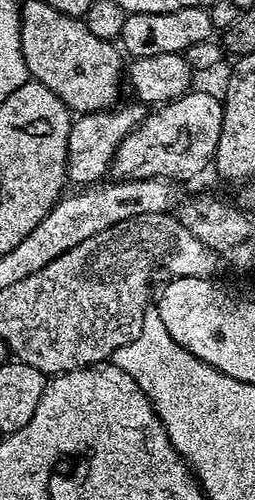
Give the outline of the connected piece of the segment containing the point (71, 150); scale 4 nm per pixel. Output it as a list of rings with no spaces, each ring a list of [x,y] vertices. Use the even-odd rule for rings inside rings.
[[[129,104],[100,113],[83,113],[73,118],[66,160],[66,176],[71,186],[90,187],[101,182],[109,174],[110,165],[114,162],[120,143],[132,130],[138,128],[144,118],[144,109],[141,104]]]

